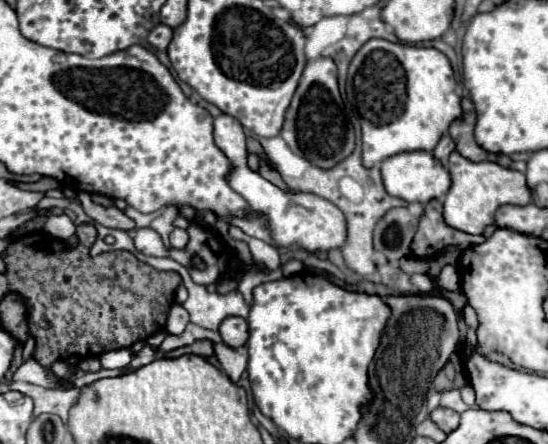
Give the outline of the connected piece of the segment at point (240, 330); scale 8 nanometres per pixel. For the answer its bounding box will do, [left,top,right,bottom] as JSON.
[218,317,248,349]

